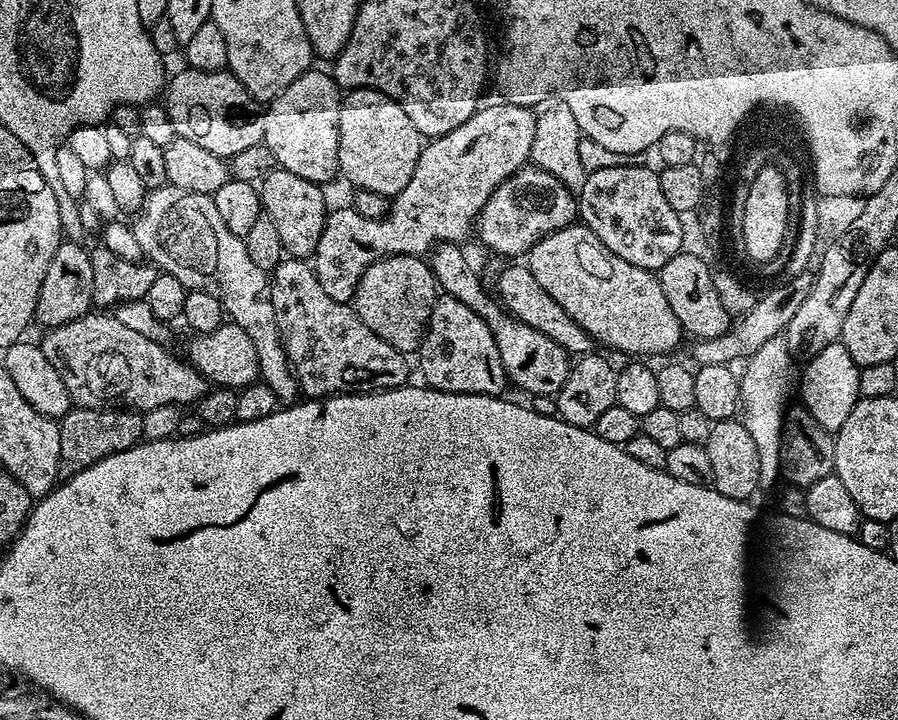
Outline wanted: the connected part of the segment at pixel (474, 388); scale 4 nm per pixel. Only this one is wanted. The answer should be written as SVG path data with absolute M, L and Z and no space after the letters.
M441 295L432 307L428 329L424 331L424 340L418 349L419 356L423 383L439 392L500 396L503 388L510 384L490 326L486 326L466 302L458 302L449 296Z

